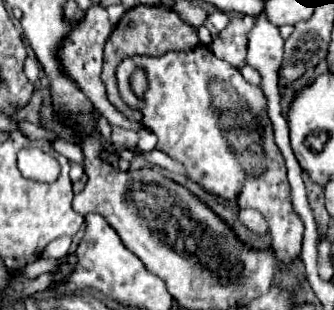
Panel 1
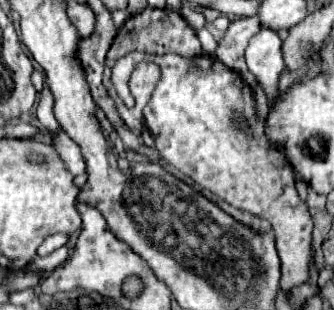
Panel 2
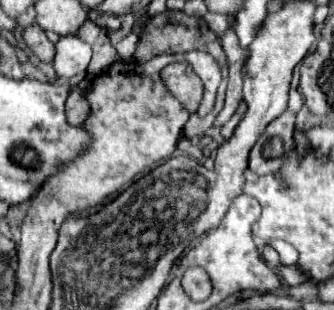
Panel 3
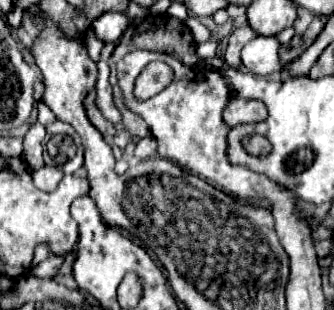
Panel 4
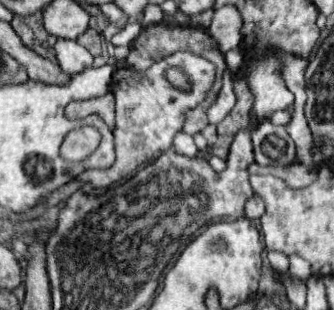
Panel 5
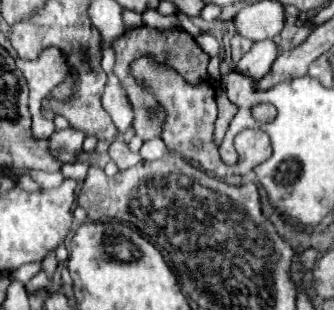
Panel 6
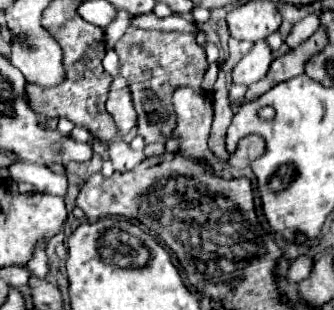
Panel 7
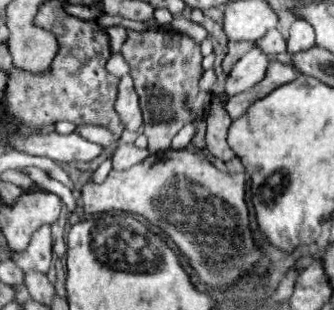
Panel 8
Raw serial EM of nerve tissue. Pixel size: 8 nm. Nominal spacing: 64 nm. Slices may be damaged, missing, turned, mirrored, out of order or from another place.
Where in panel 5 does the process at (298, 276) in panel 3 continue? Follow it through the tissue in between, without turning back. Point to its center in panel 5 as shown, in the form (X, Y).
(278, 262)

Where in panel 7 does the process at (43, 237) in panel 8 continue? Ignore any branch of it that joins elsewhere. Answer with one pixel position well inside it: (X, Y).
(38, 264)

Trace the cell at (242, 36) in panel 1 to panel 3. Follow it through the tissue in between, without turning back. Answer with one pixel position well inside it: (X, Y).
(103, 55)

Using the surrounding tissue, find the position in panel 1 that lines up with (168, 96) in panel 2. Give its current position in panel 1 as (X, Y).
(167, 97)

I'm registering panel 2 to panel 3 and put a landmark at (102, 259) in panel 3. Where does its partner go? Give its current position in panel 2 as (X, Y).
(231, 258)

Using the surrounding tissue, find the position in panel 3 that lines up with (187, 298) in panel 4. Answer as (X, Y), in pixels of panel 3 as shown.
(143, 300)

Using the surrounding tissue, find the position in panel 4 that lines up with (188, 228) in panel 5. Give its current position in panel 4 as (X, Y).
(147, 230)

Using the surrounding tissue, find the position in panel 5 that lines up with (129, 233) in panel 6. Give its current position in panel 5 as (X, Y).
(206, 230)

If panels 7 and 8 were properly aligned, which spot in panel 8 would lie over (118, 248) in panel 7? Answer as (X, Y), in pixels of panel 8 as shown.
(116, 247)

